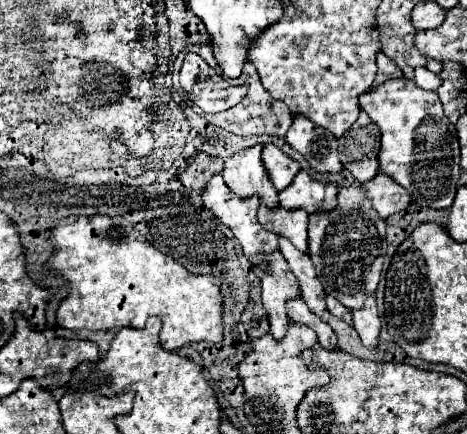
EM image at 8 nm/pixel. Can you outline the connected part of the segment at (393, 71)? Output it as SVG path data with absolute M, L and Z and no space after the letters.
M378 54L378 76L376 76L376 86L384 84L384 80L394 80L394 78L402 78L400 68L398 68L386 54Z

